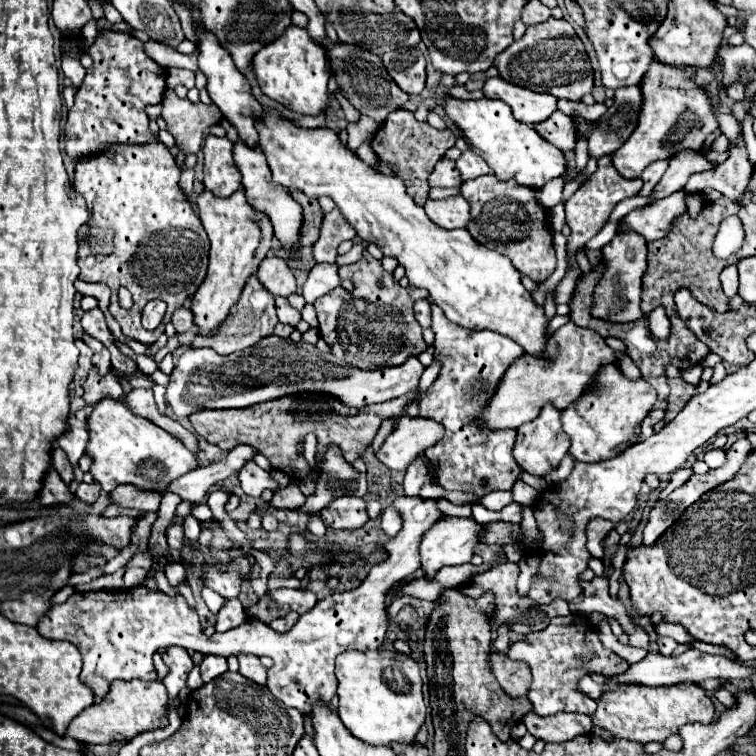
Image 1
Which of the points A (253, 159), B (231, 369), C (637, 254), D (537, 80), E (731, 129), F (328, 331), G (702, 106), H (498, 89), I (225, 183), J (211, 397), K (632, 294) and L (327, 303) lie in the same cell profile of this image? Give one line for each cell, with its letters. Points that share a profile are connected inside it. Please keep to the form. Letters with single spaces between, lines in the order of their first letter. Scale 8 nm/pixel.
A
B J
C K
D
E
F L
G
H
I

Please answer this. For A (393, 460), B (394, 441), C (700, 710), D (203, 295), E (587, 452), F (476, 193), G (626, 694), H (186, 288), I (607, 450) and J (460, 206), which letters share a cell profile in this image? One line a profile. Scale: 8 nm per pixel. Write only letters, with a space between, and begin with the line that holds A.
A B
C G
D
E I
F
H
J

